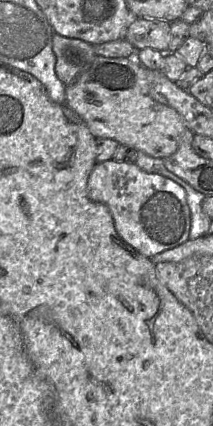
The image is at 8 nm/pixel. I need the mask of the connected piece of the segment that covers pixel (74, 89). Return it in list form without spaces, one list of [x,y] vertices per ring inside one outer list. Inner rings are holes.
[[[97,56],[91,65],[72,83],[65,86],[65,104],[87,125],[89,131],[97,139],[110,138],[121,145],[142,151],[154,158],[167,158],[178,148],[184,131],[187,129],[178,112],[156,101],[150,94],[146,67],[134,58],[107,58]]]

